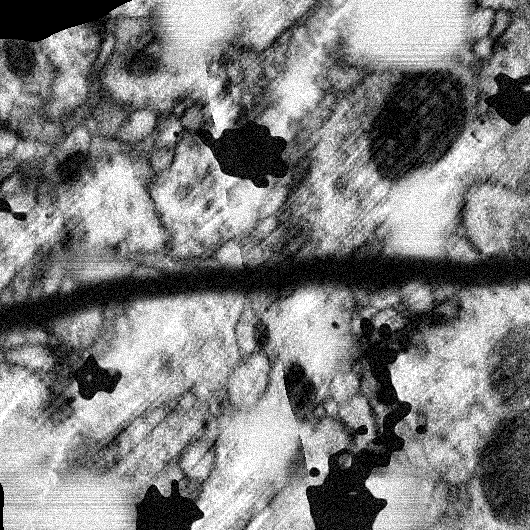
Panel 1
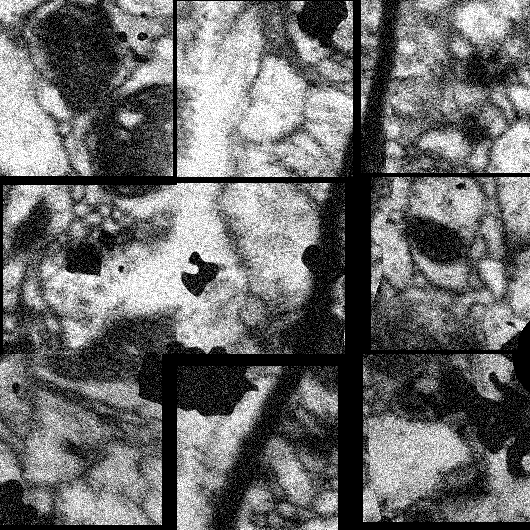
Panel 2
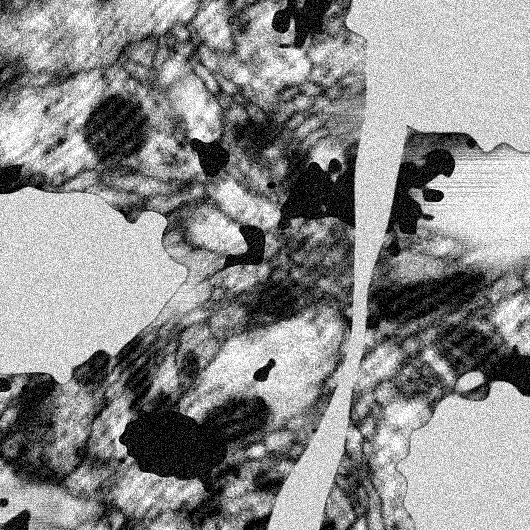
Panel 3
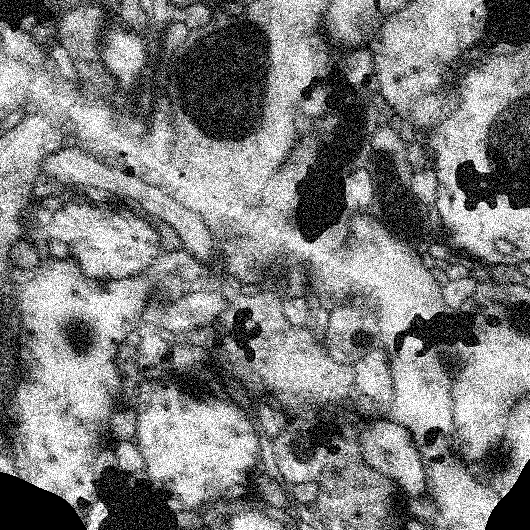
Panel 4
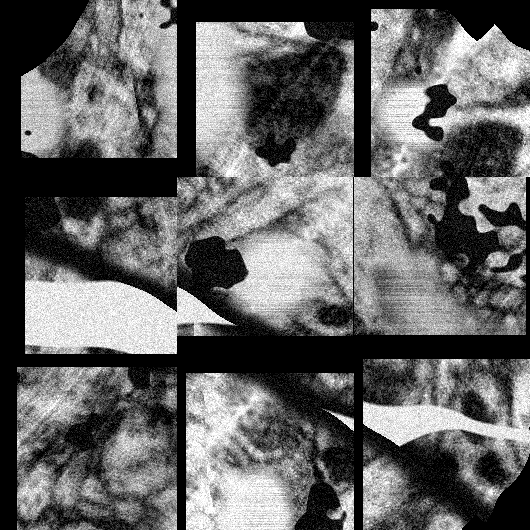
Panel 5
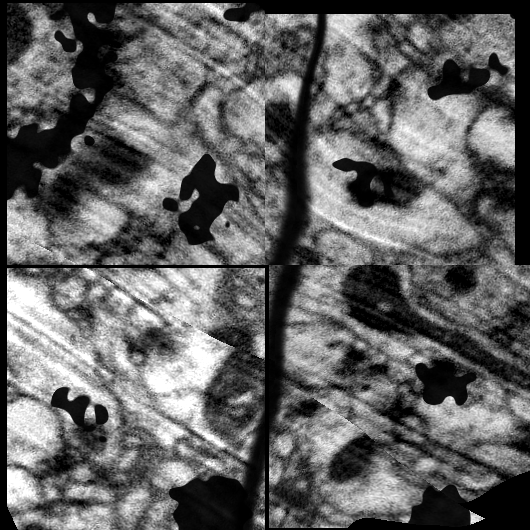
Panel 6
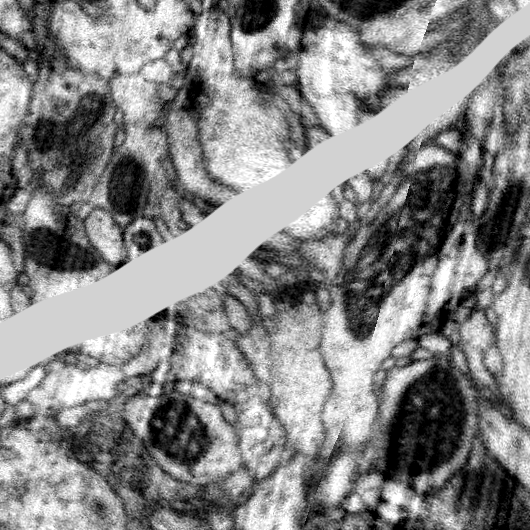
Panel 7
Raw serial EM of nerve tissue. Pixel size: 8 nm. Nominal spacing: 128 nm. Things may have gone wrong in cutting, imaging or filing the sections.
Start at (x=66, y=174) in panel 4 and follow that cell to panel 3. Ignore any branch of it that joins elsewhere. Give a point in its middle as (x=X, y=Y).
(x=211, y=23)

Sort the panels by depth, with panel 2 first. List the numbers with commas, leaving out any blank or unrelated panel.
2, 7, 6, 1, 4, 3, 5

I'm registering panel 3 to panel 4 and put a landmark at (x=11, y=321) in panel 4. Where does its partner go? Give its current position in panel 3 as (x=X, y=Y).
(x=96, y=59)

